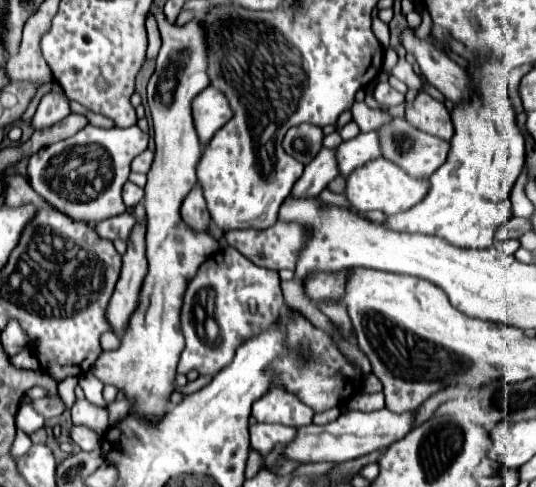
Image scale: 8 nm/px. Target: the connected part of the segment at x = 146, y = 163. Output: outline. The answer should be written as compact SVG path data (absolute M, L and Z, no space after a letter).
M146 149L144 153L140 153L132 161L132 171L136 171L136 173L148 173L150 167L152 167L152 161L154 161L154 153L150 149Z

